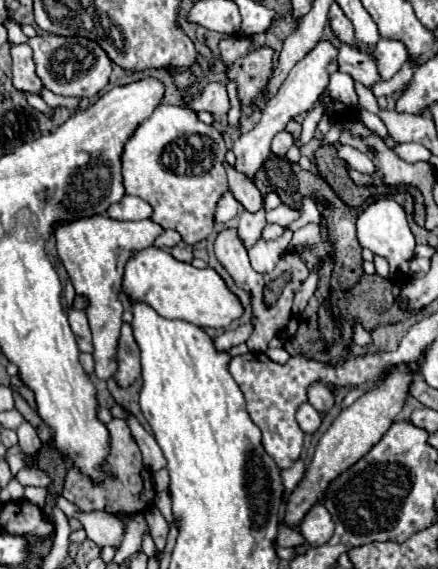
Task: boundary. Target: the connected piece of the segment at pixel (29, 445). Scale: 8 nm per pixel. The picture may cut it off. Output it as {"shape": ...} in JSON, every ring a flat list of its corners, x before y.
{"shape":[[22,422,16,432,18,432,18,444,22,446,22,450,26,454,34,454,34,452,38,452,42,448,42,442,40,442,36,430,28,422]]}

